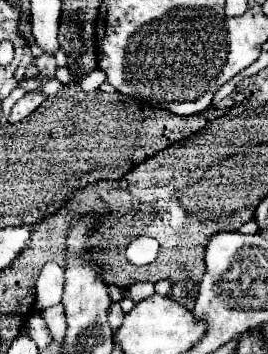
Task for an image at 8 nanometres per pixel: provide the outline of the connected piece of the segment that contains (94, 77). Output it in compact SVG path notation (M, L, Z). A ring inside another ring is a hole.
M95 68L93 72L81 76L79 86L81 86L81 90L97 90L103 82L105 82L105 74L99 68Z

